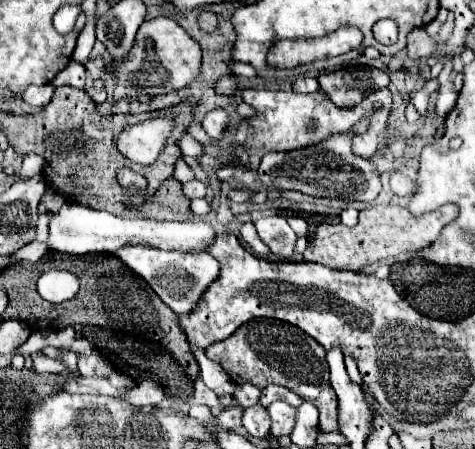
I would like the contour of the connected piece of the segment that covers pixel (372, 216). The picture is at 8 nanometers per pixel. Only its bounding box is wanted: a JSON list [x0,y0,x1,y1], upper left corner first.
[302,204,458,272]

